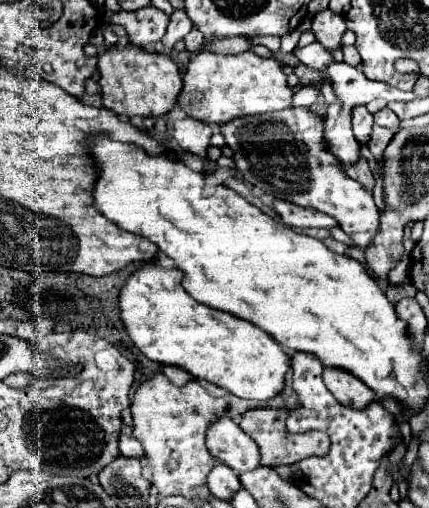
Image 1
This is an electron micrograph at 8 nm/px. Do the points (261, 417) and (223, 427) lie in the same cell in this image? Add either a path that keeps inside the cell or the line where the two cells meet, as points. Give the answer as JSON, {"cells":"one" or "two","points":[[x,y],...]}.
{"cells":"two","points":[[238,420],[240,428],[248,436],[251,436],[258,445],[261,465]]}

